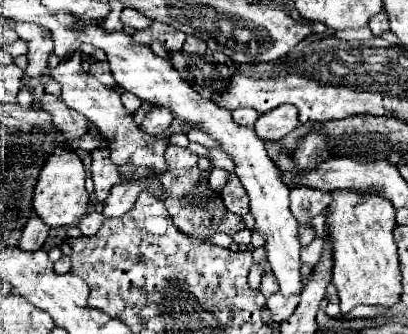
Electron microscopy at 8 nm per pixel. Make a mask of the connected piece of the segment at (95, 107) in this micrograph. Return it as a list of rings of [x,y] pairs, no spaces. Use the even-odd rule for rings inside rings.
[[[75,53],[71,59],[61,61],[55,69],[49,71],[57,83],[61,83],[61,97],[63,103],[75,111],[79,111],[81,115],[85,115],[89,121],[93,121],[101,133],[109,139],[109,149],[111,149],[111,161],[115,165],[137,165],[137,167],[145,167],[151,169],[153,175],[163,175],[165,173],[165,158],[164,152],[169,144],[169,136],[173,133],[185,133],[191,130],[191,125],[183,125],[179,119],[173,119],[171,129],[168,131],[168,136],[163,139],[155,139],[151,135],[145,135],[141,131],[141,127],[135,125],[133,115],[127,113],[127,109],[123,107],[119,93],[107,89],[105,85],[101,85],[97,79],[93,79],[91,75],[87,75],[81,69],[81,53]]]

